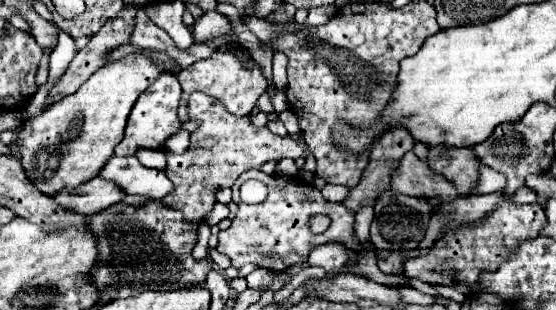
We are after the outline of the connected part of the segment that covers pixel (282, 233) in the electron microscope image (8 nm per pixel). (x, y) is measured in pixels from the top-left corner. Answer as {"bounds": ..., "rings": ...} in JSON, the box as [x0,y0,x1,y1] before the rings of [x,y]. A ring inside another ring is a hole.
{"bounds":[217,170,363,272],"rings":[[[249,170],[233,184],[233,202],[239,206],[235,220],[225,232],[219,232],[217,250],[231,260],[233,268],[241,268],[245,264],[255,264],[267,268],[271,272],[283,272],[299,262],[305,262],[309,256],[309,248],[325,242],[339,242],[347,248],[361,252],[363,244],[355,234],[355,212],[347,210],[345,204],[327,202],[319,188],[309,184],[295,184],[287,176],[281,174],[265,174],[263,170]],[[247,178],[257,178],[269,188],[269,196],[265,202],[249,206],[239,198],[239,186]],[[315,214],[325,214],[331,218],[331,226],[323,234],[313,234],[309,220]]]}

